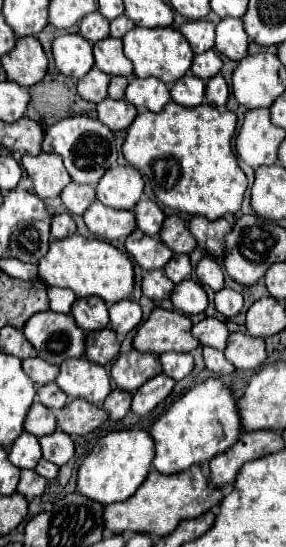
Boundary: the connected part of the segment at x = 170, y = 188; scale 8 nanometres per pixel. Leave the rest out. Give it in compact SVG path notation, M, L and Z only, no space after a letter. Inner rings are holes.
M169 101L159 113L143 111L137 115L133 125L127 129L127 137L123 141L123 155L127 163L143 175L143 179L151 185L155 197L163 205L189 215L203 215L209 221L215 221L225 215L235 215L241 209L241 201L247 189L247 177L237 165L237 157L231 149L231 137L235 133L235 127L237 117L231 111L219 113L211 105L197 105L193 109L187 109Z

